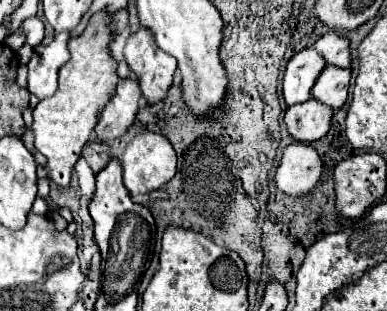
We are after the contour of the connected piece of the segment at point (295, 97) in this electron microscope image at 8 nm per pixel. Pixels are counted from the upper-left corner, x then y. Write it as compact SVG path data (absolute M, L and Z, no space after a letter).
M311 48L301 50L289 60L283 76L283 98L287 106L301 104L311 98L311 86L323 68L325 60Z

